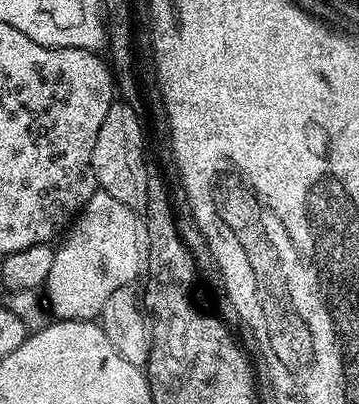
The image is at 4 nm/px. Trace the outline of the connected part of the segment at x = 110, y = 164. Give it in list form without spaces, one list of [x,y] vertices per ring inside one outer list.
[[[126,101],[111,104],[109,113],[105,113],[105,121],[101,121],[101,129],[97,129],[91,164],[98,190],[109,193],[109,197],[139,213],[147,206],[147,171],[143,167],[143,127],[135,110]]]

